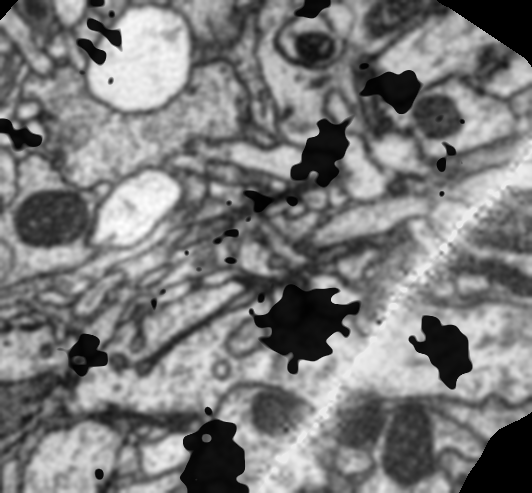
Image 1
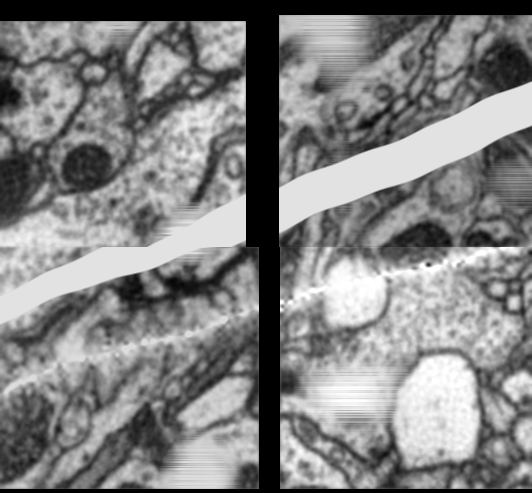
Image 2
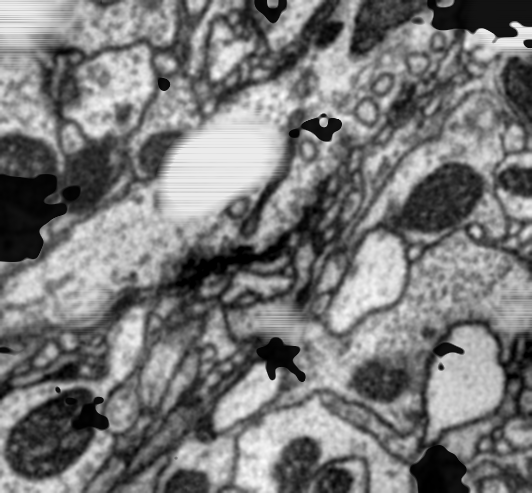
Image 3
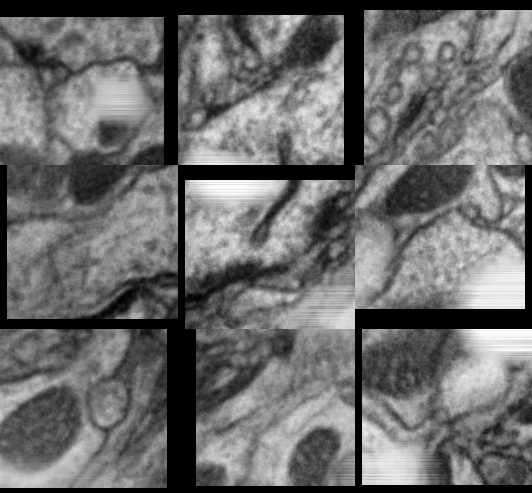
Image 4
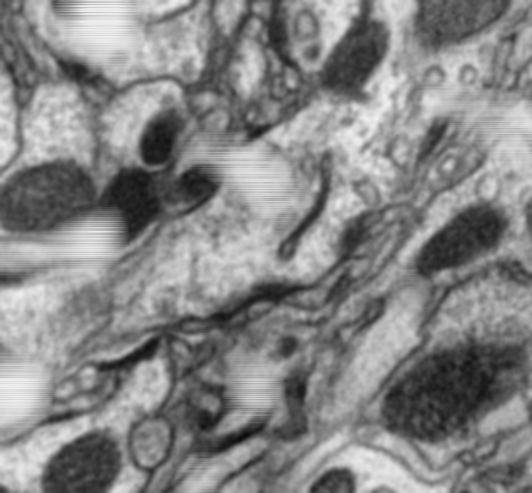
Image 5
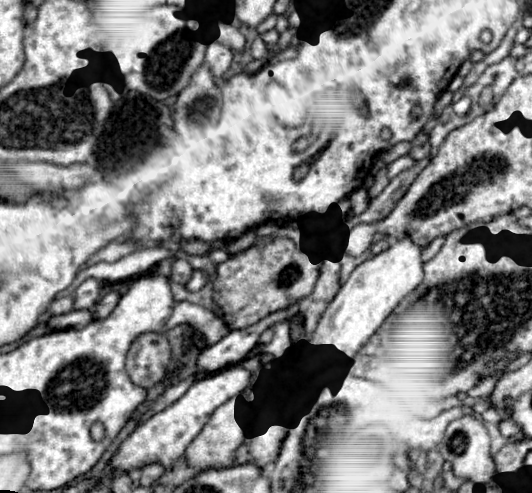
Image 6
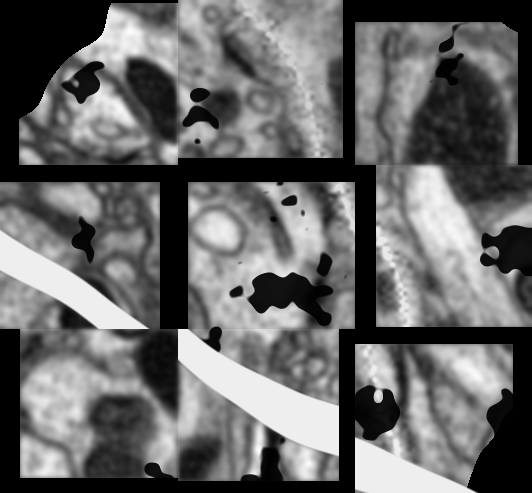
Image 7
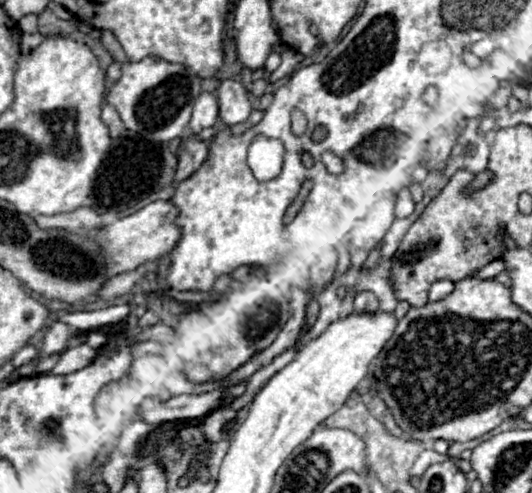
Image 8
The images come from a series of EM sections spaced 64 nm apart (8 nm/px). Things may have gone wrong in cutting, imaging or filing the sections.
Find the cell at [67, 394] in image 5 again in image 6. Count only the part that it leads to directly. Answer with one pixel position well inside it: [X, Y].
[65, 304]

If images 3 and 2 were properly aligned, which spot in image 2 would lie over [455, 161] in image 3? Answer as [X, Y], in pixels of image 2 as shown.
[426, 224]

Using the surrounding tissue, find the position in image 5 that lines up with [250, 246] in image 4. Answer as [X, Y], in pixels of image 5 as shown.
[274, 265]

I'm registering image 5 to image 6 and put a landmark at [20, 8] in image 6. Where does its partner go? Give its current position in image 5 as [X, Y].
[13, 89]

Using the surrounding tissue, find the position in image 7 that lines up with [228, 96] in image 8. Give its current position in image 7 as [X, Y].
[118, 245]

